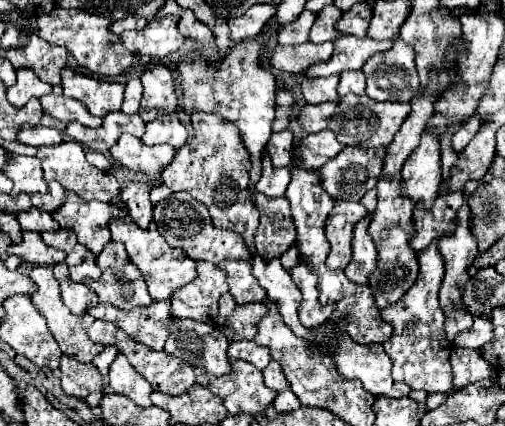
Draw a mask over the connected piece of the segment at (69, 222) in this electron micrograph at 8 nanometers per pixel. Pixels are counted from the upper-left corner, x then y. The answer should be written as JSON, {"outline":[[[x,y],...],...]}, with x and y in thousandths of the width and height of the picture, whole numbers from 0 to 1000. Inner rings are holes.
{"outline":[[[149,451],[129,455],[129,479],[117,484],[101,502],[121,535],[145,540],[152,563],[172,577],[180,592],[196,596],[204,577],[220,563],[220,545],[212,535],[220,512],[244,507],[236,488],[196,469],[164,469]]]}

